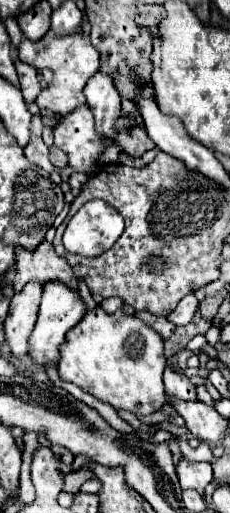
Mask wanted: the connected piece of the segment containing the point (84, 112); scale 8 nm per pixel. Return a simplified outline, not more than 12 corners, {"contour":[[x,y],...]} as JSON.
{"contour":[[79,105],[53,127],[67,153],[61,179],[99,163],[103,135],[93,113]]}

